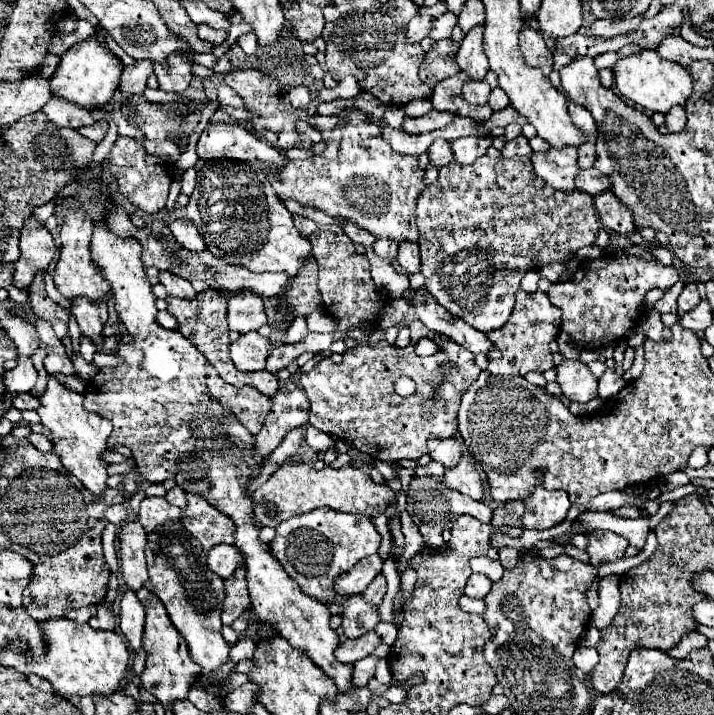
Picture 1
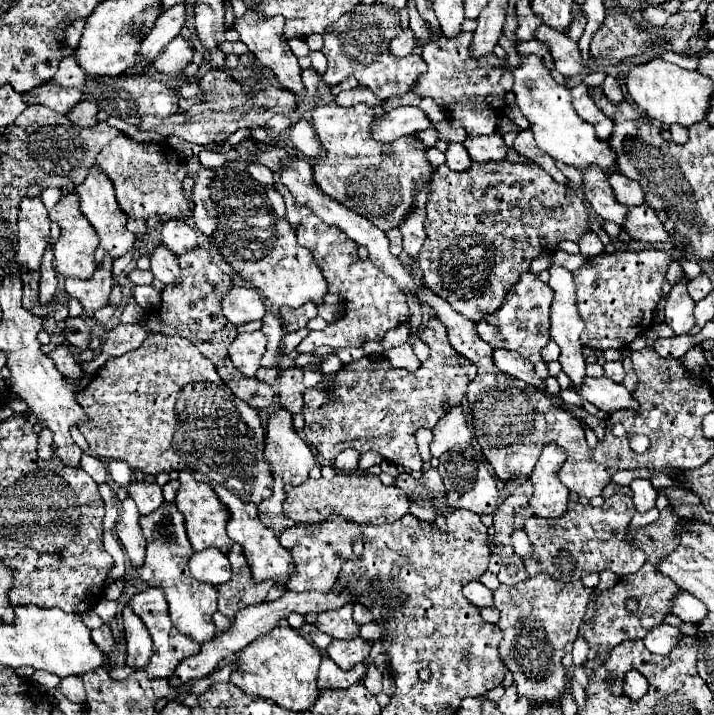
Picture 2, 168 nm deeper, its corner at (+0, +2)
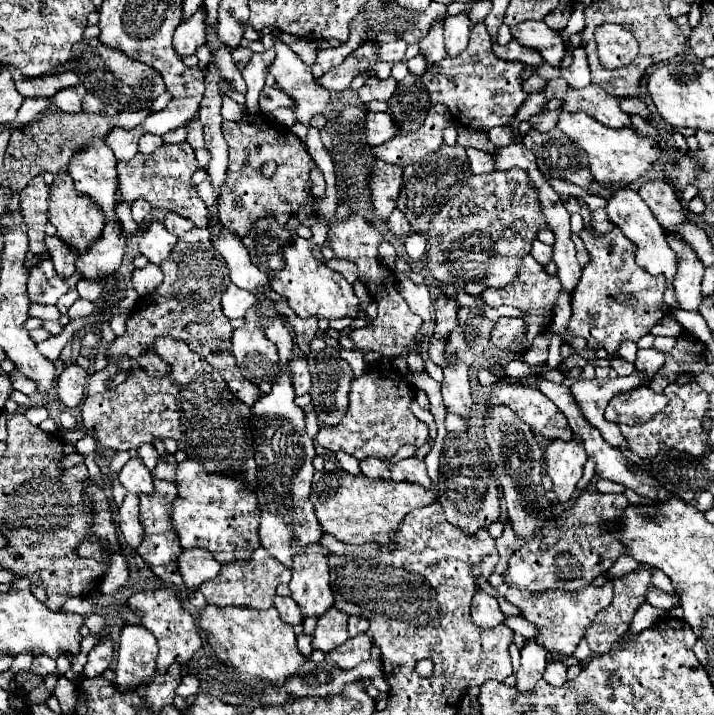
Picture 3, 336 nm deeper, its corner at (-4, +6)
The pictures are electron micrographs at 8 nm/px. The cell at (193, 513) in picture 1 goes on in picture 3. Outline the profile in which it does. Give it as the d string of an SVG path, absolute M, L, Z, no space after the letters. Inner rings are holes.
M184 459L182 463L178 463L176 487L178 499L172 507L172 525L180 537L182 549L208 549L220 563L250 559L252 549L260 545L260 511L256 493L248 491L240 481L216 473L206 473L194 459Z

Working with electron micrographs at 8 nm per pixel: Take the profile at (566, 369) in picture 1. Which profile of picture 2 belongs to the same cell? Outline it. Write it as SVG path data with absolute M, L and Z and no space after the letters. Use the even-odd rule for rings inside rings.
M586 377L584 387L580 387L576 393L610 415L620 409L630 409L634 413L640 411L640 403L634 399L634 395L624 385L612 383L608 377Z

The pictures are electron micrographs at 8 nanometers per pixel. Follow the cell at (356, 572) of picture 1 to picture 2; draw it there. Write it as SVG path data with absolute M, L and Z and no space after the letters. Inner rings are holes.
M286 591L284 597L276 599L276 601L270 601L270 603L260 603L260 605L252 605L252 607L244 607L242 611L238 611L238 615L232 619L228 631L224 633L218 633L214 639L210 641L204 641L202 643L202 649L198 655L190 657L190 659L184 659L184 663L178 665L178 669L174 671L174 675L170 675L170 685L172 687L178 687L178 685L184 685L184 683L190 683L190 681L198 681L202 677L206 677L208 673L212 673L214 669L220 667L220 663L238 653L242 647L246 647L248 643L252 643L256 637L264 635L264 631L270 631L270 627L274 627L280 619L286 619L286 615L290 611L298 611L302 615L314 611L314 613L320 613L320 611L330 611L330 609L336 609L336 607L342 607L350 603L350 595L348 593L340 593L340 595L334 595L330 591L330 595L318 595L318 593L292 593L292 591Z

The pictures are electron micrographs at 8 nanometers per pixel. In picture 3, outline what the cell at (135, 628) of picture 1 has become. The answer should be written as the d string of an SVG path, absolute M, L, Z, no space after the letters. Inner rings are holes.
M126 625L120 635L116 679L114 683L126 691L144 683L154 675L158 645L154 635L142 625Z

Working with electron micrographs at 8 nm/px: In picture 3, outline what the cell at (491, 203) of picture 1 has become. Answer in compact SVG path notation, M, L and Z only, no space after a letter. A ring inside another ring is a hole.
M508 169L508 171L492 171L482 175L472 175L462 191L452 197L440 211L430 219L428 227L428 249L426 249L426 267L432 277L444 285L454 289L464 289L470 295L480 295L486 287L502 289L506 283L514 281L518 273L518 263L530 253L532 241L538 237L538 231L548 229L546 219L542 215L542 205L538 201L538 191L530 183L526 171Z

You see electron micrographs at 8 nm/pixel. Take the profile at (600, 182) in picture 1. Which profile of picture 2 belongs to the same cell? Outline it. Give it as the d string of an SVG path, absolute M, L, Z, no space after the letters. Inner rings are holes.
M612 173L608 175L610 179L610 185L616 193L616 199L622 203L622 205L646 205L646 199L644 199L644 191L640 185L636 185L632 179L628 179L626 175L620 175L620 173Z

